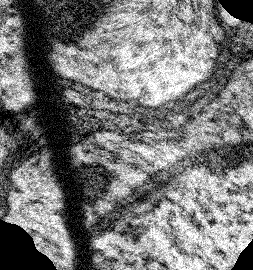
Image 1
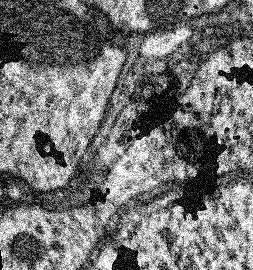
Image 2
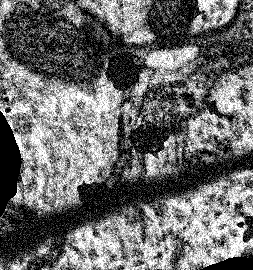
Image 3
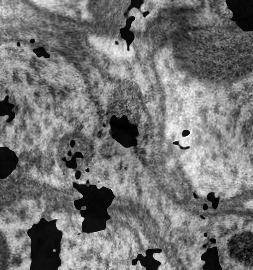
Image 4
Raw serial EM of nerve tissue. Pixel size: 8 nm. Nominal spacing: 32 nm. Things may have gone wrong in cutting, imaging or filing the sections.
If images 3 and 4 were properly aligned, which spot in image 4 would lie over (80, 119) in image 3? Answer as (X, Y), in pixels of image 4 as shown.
(200, 109)

